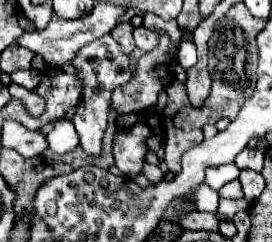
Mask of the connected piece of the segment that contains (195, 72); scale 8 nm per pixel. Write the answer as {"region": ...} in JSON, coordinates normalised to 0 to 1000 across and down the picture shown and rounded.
{"region":[[[706,277],[691,285],[691,326],[684,326],[684,368],[691,368],[691,409],[706,434],[743,434],[750,409],[765,401],[772,384],[772,302],[765,285],[728,285],[728,277]]]}

